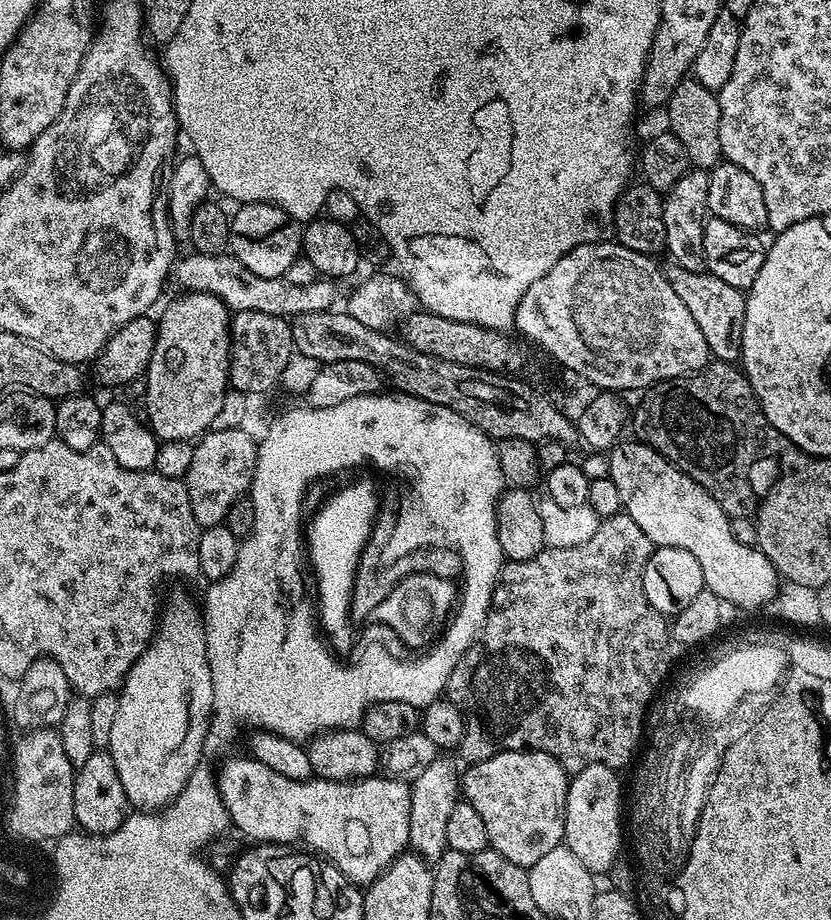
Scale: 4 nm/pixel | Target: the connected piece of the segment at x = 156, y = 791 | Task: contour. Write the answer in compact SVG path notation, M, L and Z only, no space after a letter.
M176 592L168 601L163 601L158 612L158 623L154 629L154 635L148 641L143 652L130 666L130 670L124 676L122 691L119 693L118 715L114 718L114 726L110 730L110 742L106 751L114 758L114 766L118 766L118 778L122 778L122 790L126 790L126 798L129 805L136 810L159 810L175 800L176 796L186 786L190 774L201 763L200 751L205 751L208 738L208 725L212 719L212 703L214 702L214 686L210 678L210 662L206 650L206 634L204 633L204 617L201 609L184 592Z

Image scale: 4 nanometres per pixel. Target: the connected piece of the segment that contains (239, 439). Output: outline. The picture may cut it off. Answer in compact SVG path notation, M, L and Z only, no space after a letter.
M235 428L234 430L209 430L199 437L194 444L194 458L190 462L190 470L183 481L190 494L190 510L194 510L194 518L201 529L224 524L227 512L252 487L252 475L256 469L256 450L258 444L248 430Z

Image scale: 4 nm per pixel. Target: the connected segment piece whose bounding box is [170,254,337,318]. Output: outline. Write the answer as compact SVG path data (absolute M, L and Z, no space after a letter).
M231 254L223 256L181 255L172 265L170 280L184 292L209 292L214 294L233 313L246 310L258 310L258 314L274 314L291 318L298 314L314 314L327 312L336 300L337 281L332 278L318 278L310 282L310 286L294 286L284 279L262 278L262 274L254 274L242 262L238 262Z

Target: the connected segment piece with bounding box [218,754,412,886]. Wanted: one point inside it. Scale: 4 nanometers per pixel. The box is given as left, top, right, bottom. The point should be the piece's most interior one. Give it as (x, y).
(362, 827)

